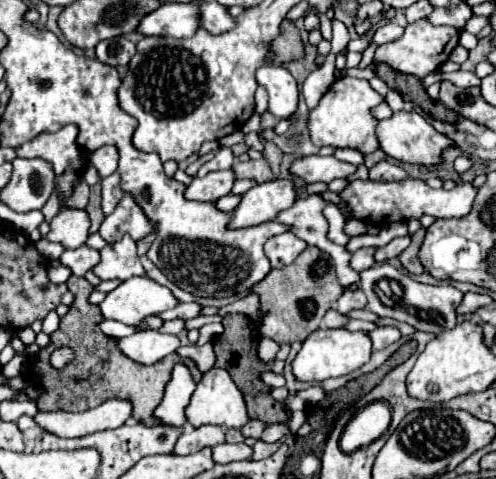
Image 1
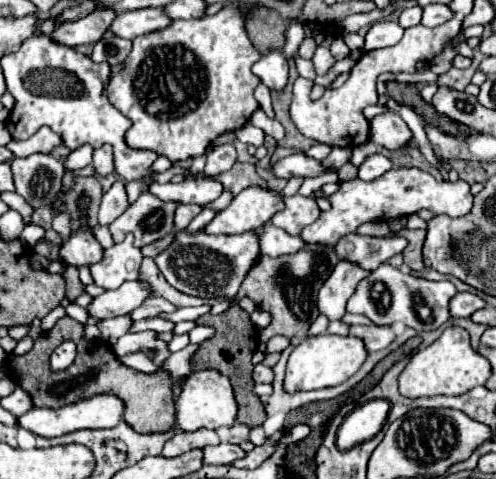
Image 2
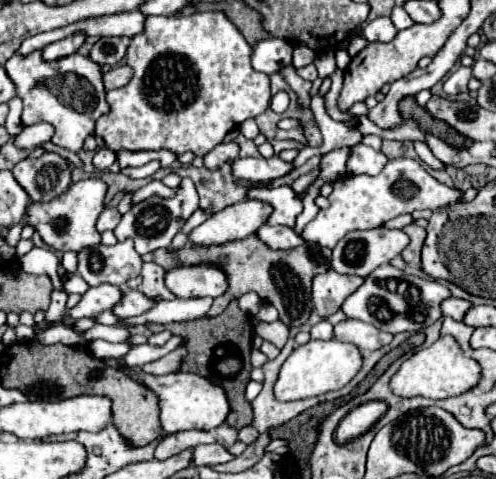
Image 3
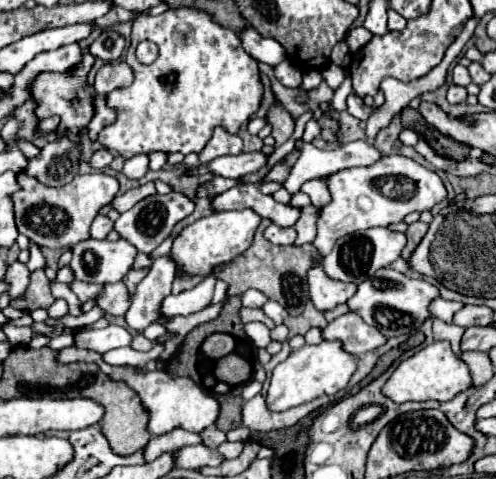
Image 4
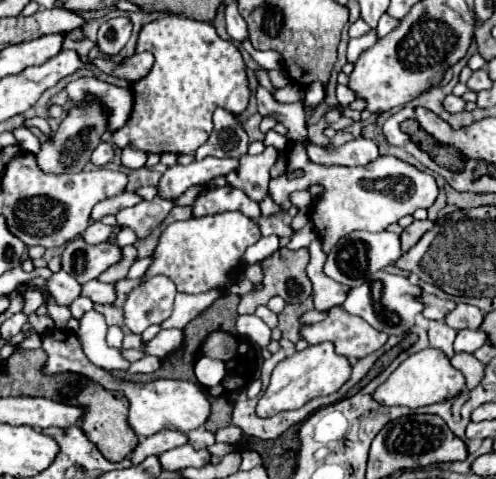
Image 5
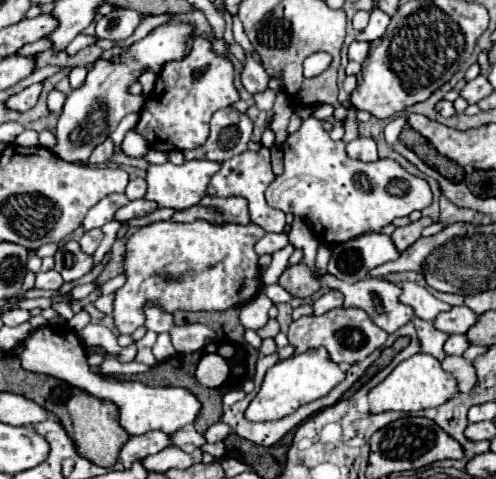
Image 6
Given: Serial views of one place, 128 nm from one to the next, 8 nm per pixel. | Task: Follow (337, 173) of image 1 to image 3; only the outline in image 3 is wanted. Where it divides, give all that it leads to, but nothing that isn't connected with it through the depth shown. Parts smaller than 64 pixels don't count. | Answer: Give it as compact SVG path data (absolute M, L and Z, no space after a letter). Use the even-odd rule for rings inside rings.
M278 156L272 158L240 158L232 162L232 172L240 180L276 180L286 176L294 168L292 162L284 162Z

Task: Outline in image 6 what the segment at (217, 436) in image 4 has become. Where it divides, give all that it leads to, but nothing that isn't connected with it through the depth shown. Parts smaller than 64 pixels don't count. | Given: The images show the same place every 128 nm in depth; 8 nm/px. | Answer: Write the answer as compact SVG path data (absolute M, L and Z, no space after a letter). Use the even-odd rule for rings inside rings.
M188 426L188 428L180 428L178 432L172 434L172 440L174 440L174 446L182 448L184 452L194 452L196 448L204 446L206 440L200 432L196 432L196 428Z

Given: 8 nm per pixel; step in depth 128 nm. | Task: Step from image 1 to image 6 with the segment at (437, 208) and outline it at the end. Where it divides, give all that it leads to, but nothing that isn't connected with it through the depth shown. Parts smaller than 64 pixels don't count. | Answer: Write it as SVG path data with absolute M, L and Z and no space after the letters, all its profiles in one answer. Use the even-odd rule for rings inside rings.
M314 116L306 118L300 130L286 138L286 142L282 144L282 152L284 152L284 174L276 176L274 182L268 186L266 200L272 208L306 218L312 226L314 236L328 246L342 244L360 234L380 232L394 218L410 216L410 212L424 210L432 204L432 190L424 178L418 178L406 172L396 160L386 158L386 160L376 160L366 164L366 162L348 158L344 150L344 142L332 140L328 132L322 128L322 122Z

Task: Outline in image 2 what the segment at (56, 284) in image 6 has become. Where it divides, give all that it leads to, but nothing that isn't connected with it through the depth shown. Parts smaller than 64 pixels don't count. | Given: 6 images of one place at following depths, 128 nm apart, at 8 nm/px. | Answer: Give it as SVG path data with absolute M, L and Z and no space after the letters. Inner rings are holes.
M128 280L116 290L106 290L102 296L96 296L88 306L88 314L94 318L116 318L122 314L132 314L144 300L152 296L152 286L144 280ZM62 306L54 308L50 314L46 314L46 316L42 318L42 330L52 330L52 328L54 328L54 324L56 324L64 314L66 314L66 312L64 312L64 308L62 308Z

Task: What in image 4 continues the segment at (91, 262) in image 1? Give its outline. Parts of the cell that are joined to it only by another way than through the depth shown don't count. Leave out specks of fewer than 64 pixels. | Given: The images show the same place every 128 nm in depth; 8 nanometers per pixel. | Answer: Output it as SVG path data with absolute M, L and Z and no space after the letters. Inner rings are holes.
M102 172L76 176L62 188L48 188L36 178L18 174L20 190L12 196L18 232L34 240L38 246L48 248L72 248L82 240L90 240L90 224L98 212L110 204L118 192L118 180Z

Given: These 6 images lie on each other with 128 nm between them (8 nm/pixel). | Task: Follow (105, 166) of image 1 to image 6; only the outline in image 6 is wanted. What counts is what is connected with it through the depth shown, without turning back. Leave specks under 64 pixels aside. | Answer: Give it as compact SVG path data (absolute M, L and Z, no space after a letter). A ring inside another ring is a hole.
M108 138L108 140L104 140L100 146L94 148L94 152L92 152L92 156L90 156L90 164L104 164L104 162L108 162L112 156L114 156L114 142Z

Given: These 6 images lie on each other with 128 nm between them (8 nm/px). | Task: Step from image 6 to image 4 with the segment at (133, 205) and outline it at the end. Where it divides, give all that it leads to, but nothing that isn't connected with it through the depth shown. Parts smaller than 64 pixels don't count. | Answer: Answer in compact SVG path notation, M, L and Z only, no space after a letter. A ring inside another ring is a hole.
M170 192L170 194L154 194L144 200L140 200L136 206L132 206L128 212L120 214L120 218L114 222L114 230L120 234L120 238L132 242L140 252L150 254L154 248L158 248L172 232L176 222L190 216L194 212L194 200L188 198L182 192Z

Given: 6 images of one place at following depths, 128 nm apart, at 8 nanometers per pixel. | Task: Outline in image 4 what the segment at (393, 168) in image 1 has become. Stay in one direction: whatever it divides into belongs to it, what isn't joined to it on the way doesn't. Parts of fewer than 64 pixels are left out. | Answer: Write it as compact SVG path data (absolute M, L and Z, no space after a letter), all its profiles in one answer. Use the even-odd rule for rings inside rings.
M364 140L342 144L336 150L318 150L312 144L302 144L302 154L292 166L290 176L284 182L284 188L290 194L294 194L306 180L328 176L332 172L340 172L346 168L372 166L380 158L382 154Z

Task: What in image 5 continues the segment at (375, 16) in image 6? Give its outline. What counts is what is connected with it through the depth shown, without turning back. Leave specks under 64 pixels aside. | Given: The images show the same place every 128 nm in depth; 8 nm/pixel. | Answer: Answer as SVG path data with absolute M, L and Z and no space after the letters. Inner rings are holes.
M384 14L384 16L380 18L380 22L378 22L378 38L386 36L388 32L392 32L392 28L396 28L396 24L400 24L400 20Z

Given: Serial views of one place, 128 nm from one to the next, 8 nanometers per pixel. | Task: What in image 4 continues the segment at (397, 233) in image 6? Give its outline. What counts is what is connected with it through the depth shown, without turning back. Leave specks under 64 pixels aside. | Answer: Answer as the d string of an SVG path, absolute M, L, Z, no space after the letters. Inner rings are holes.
M420 220L408 226L408 230L406 230L408 244L406 244L404 250L402 250L402 258L404 258L404 260L410 260L412 252L416 250L416 246L420 244L420 240L426 236L426 232L428 232L428 224L424 224L424 222L420 222Z

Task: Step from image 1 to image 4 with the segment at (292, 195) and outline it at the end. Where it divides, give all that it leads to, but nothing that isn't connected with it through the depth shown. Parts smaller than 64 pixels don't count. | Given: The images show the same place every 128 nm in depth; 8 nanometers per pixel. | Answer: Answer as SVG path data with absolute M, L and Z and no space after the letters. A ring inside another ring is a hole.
M252 208L214 212L184 228L174 240L170 254L176 260L176 266L186 274L208 274L214 266L230 262L250 246L260 220L262 218L256 212L252 212Z

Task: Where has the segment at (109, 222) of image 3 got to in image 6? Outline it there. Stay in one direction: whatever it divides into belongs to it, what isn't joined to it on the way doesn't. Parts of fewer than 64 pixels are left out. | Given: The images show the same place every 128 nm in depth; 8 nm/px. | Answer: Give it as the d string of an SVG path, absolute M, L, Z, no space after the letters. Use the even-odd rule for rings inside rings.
M94 228L92 232L86 232L82 238L80 238L80 248L86 252L86 254L94 254L94 250L100 246L104 234L100 228Z

